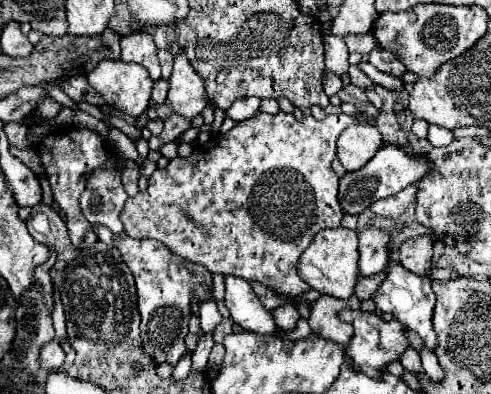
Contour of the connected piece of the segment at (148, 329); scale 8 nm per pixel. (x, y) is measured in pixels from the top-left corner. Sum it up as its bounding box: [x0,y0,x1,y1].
[92,225,212,365]

